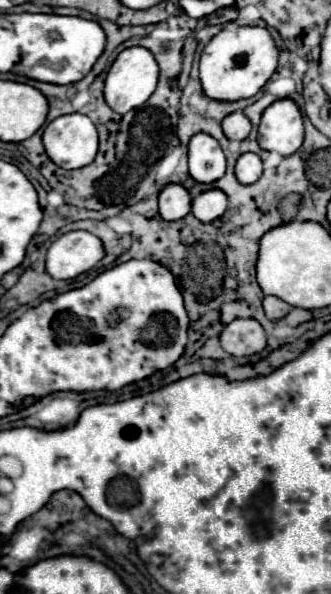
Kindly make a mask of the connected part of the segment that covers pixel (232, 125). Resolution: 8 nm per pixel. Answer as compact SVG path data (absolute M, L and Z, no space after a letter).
M234 111L234 113L230 113L228 117L222 119L222 129L224 129L228 139L242 141L242 139L248 137L248 133L252 129L252 123L242 111Z

